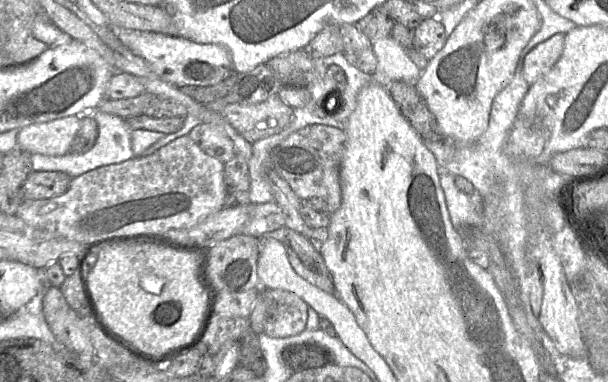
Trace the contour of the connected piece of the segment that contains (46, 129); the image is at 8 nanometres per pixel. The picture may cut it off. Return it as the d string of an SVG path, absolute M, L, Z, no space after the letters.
M87 112L25 126L17 135L17 147L30 154L65 155L80 129L83 117L87 117Z

